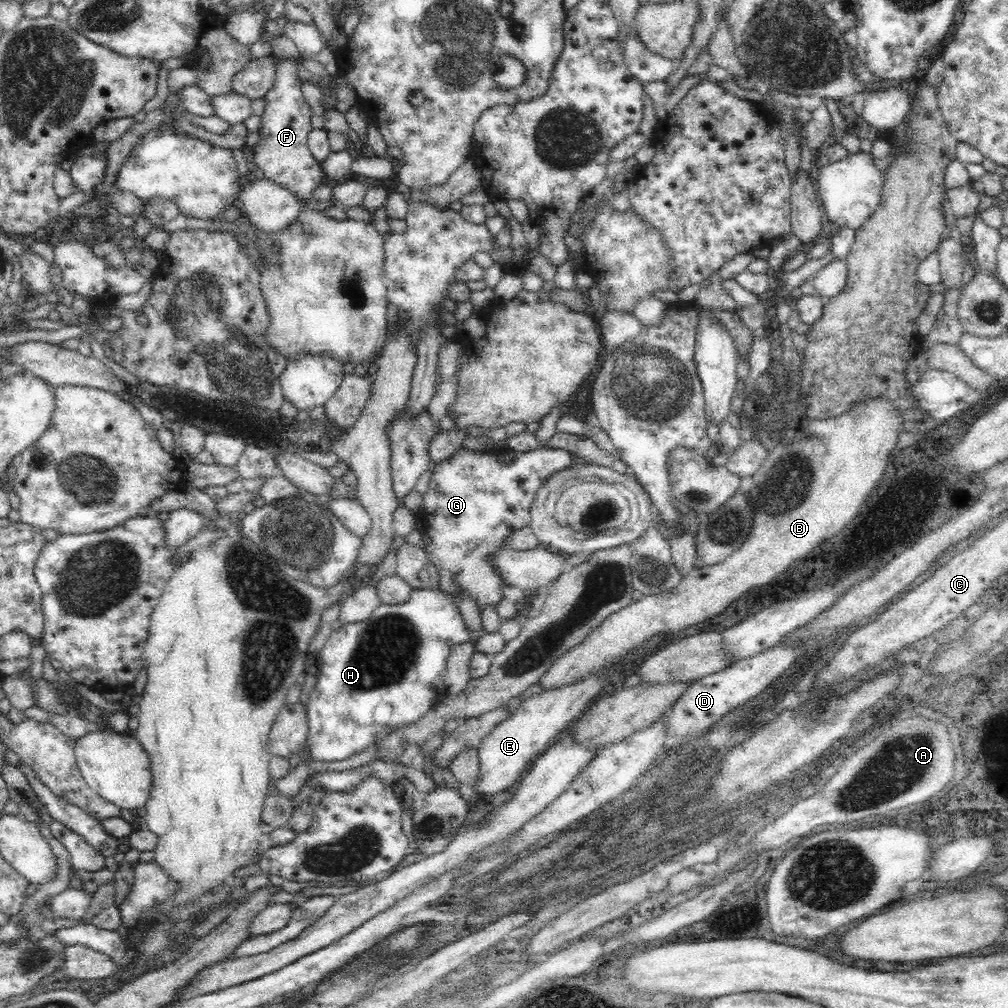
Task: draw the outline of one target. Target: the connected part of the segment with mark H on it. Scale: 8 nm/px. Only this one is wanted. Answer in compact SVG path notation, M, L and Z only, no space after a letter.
M414 589L405 603L397 605L380 603L374 609L374 613L367 620L362 620L358 623L344 624L337 630L331 632L331 635L325 642L324 646L316 652L316 663L320 672L316 673L316 684L314 688L308 692L307 702L307 721L308 721L308 738L307 747L311 752L313 760L322 760L322 762L332 762L332 760L346 760L354 754L364 751L374 744L381 736L388 732L389 729L404 727L410 723L416 722L422 718L428 710L442 701L447 692L447 686L444 683L446 676L446 665L450 648L454 644L468 642L471 639L471 630L468 630L459 606L457 605L456 597L449 592L442 592L436 589Z

